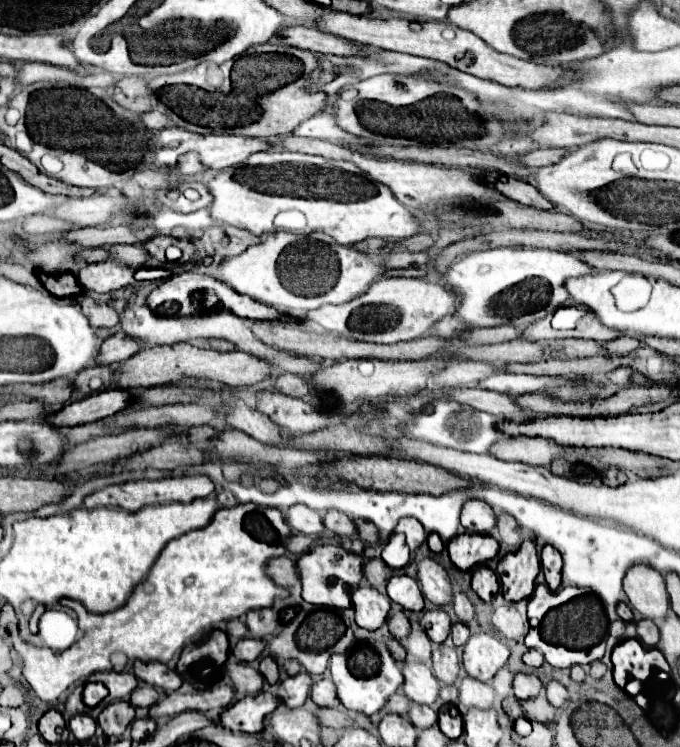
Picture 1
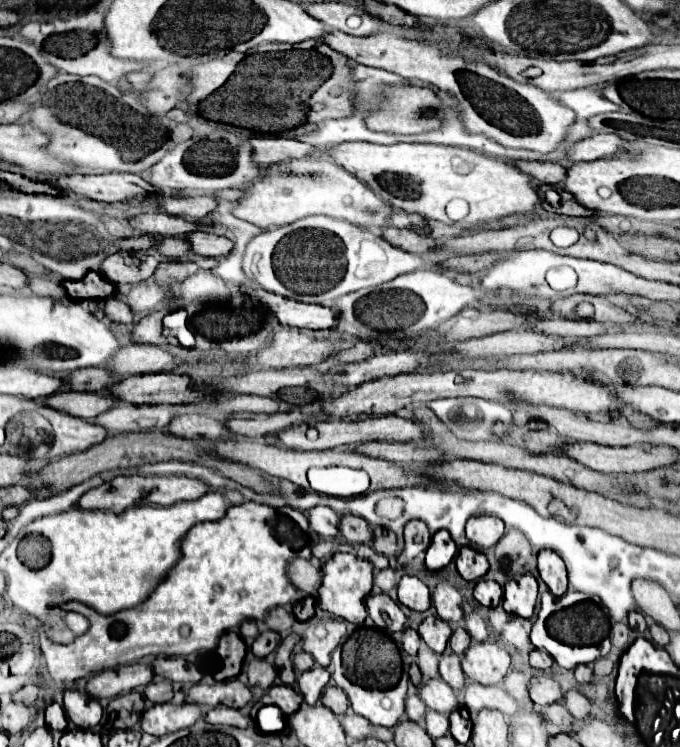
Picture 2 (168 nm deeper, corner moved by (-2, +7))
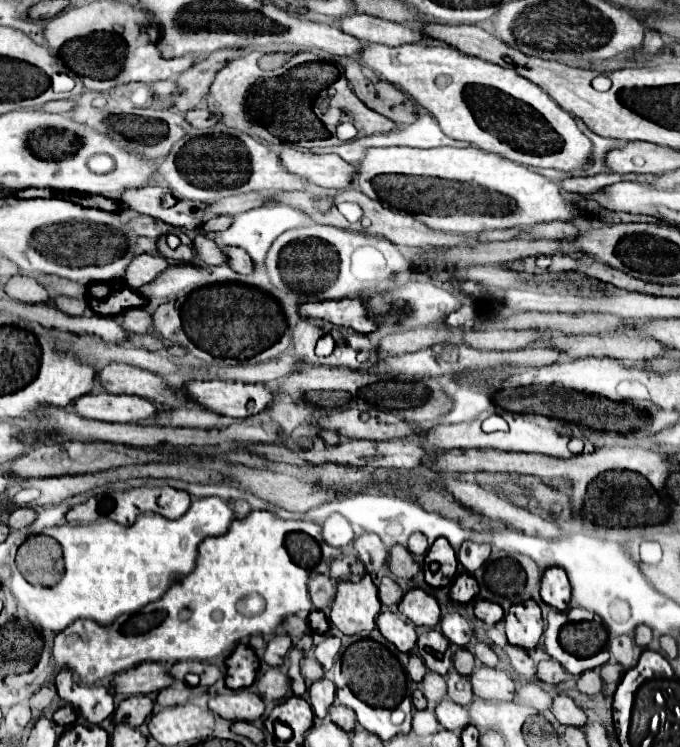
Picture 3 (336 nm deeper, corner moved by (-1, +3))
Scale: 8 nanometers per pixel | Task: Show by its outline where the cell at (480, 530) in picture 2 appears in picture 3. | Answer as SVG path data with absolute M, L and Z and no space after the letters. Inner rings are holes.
M463 542L461 550L457 552L459 562L463 564L463 568L473 574L479 566L485 564L485 560L491 554L491 544L477 544L477 542Z

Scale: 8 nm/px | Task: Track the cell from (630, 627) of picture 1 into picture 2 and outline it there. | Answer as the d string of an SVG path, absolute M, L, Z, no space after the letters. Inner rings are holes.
M618 622L611 628L610 640L612 640L612 646L616 646L618 650L626 650L632 644L633 640L641 635L636 630L628 628L625 623Z

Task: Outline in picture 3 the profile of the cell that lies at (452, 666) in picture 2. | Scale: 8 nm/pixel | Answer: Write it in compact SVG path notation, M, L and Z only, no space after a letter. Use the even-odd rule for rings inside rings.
M455 668L447 672L447 686L449 686L449 698L461 706L467 706L473 698L473 692L469 688L469 678L461 676Z

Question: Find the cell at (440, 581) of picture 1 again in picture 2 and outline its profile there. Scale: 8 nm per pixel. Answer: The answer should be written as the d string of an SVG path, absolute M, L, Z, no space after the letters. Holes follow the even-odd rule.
M440 582L432 594L432 602L434 608L438 612L438 616L448 622L448 624L456 624L462 622L464 618L464 610L462 610L462 596L460 592L448 584L448 582Z

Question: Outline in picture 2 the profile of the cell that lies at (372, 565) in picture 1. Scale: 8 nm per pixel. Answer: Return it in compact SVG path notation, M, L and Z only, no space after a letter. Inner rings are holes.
M388 567L380 570L374 577L374 584L384 593L388 593L395 585L395 571Z

